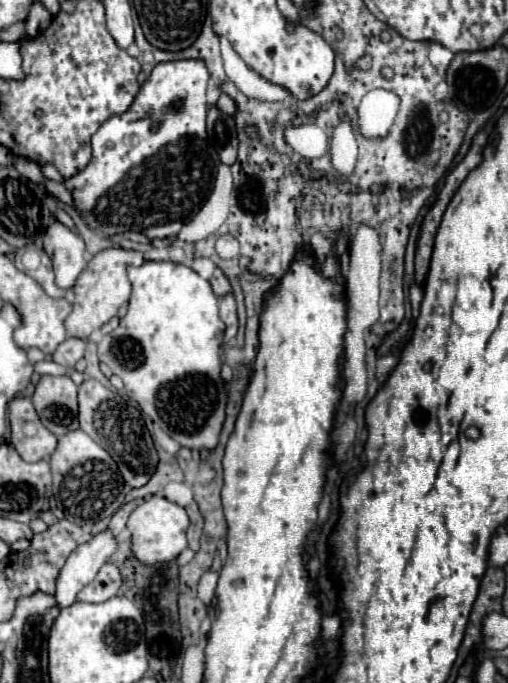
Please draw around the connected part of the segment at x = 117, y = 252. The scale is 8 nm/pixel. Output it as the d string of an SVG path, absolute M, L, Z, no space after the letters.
M109 247L99 251L87 265L87 269L79 275L75 285L75 301L73 311L65 321L67 333L73 337L89 337L93 329L99 329L103 323L107 323L111 317L117 315L119 307L129 301L131 295L131 283L127 279L127 265L141 265L143 253L133 249L121 249L121 247Z

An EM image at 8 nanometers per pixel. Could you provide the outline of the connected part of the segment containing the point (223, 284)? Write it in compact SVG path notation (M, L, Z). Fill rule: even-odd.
M219 267L213 271L213 275L211 275L209 281L211 281L211 287L213 287L213 291L215 291L217 295L225 295L225 293L231 291L231 283L229 283L227 275L225 275Z

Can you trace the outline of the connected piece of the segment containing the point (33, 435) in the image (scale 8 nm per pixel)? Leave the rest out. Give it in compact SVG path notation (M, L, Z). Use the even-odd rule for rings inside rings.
M15 397L9 403L11 445L23 461L41 461L55 451L57 437L43 427L31 399Z

